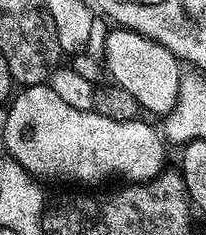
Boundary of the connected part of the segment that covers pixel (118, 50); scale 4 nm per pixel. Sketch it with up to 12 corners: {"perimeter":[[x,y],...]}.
{"perimeter":[[114,27],[110,79],[142,111],[174,110],[180,59],[135,30]]}

